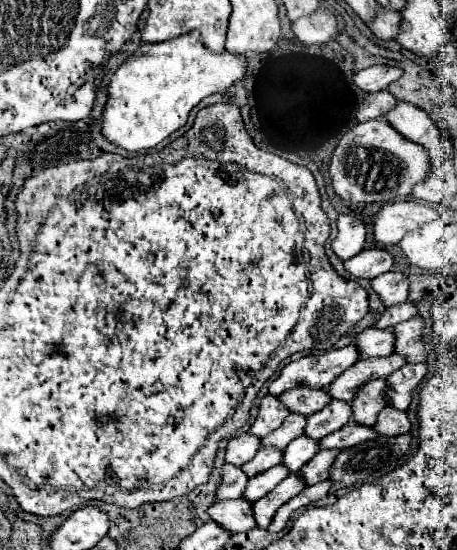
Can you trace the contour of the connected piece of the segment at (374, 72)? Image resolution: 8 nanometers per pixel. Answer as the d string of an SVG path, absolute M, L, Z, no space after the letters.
M369 66L365 70L359 70L353 76L353 82L363 92L371 94L371 92L385 90L397 78L401 78L401 70L399 68L393 68L393 66Z

